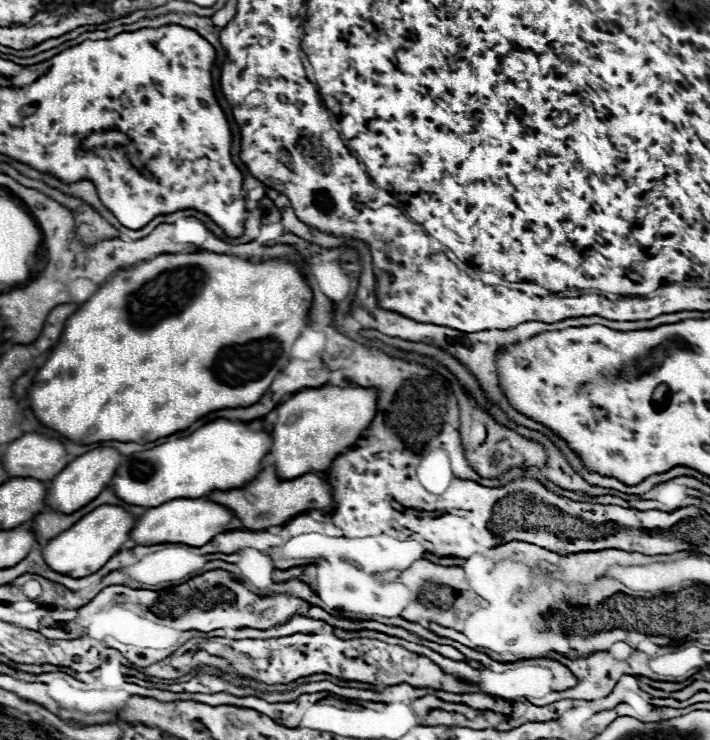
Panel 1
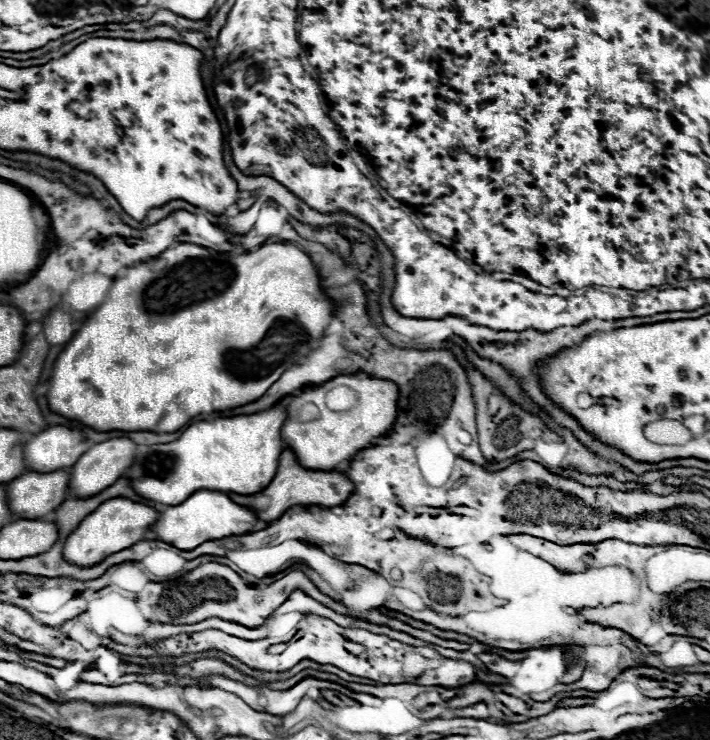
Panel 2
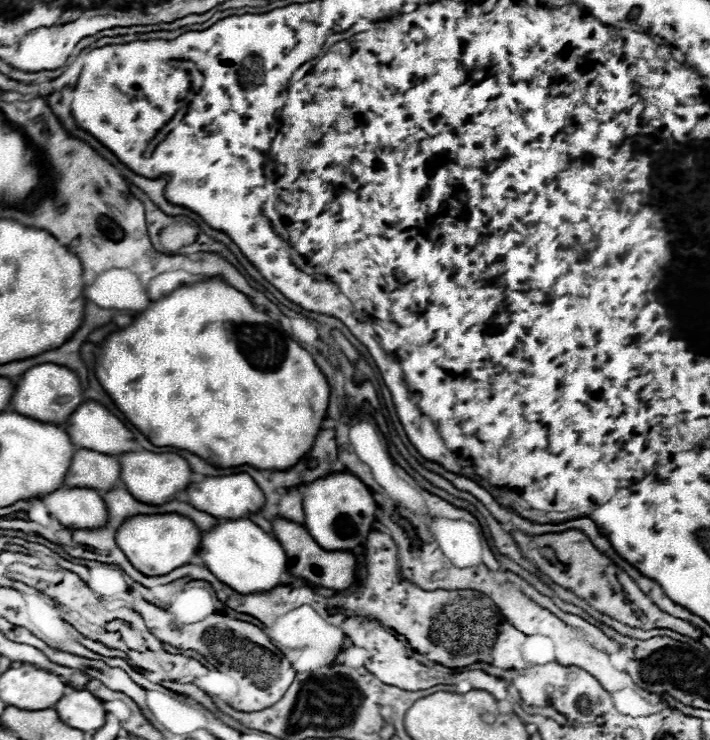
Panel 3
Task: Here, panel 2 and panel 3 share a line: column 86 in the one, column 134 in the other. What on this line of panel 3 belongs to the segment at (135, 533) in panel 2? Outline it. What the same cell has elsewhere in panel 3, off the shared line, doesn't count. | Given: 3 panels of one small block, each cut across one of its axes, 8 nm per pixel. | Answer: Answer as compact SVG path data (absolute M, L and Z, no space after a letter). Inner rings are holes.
M180 514L132 516L132 520L124 520L124 524L116 530L116 544L120 544L120 550L128 556L136 570L146 576L162 576L190 562L190 556L196 554L200 546L200 530L192 520Z

